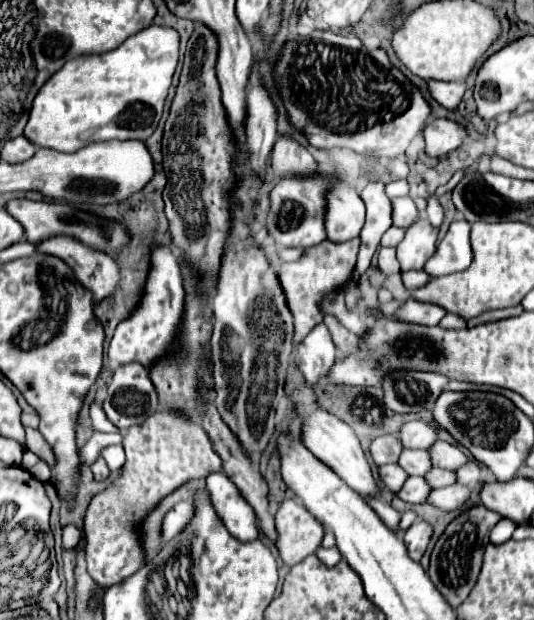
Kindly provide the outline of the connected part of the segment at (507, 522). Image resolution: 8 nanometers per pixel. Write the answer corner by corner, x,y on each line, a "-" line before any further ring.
501,519
495,525
495,529
491,531
489,539
491,539
491,543
503,543
503,541
511,539
511,535
513,535
515,529
517,529
517,523
511,523
511,519

